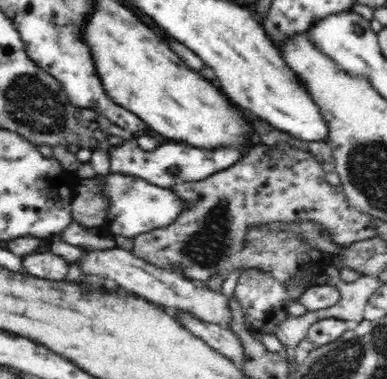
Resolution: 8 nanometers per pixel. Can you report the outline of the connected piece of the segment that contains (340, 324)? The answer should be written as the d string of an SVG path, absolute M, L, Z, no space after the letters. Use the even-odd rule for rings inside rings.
M338 318L321 319L308 328L306 337L300 340L297 347L308 352L314 351L318 347L336 341L346 330L348 330L346 320Z

